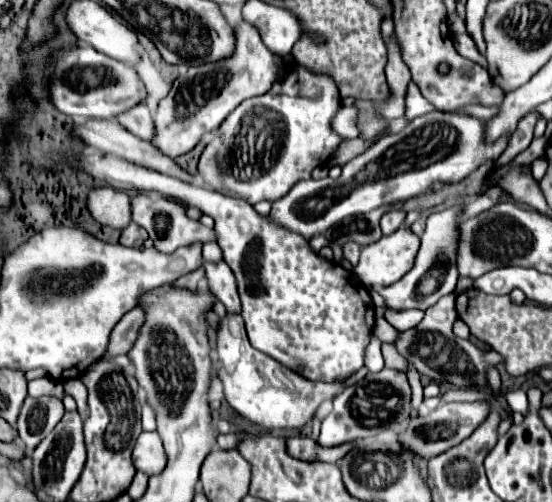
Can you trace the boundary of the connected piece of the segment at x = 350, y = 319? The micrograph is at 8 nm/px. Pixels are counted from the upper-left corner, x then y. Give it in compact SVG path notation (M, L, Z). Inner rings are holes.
M86 149L78 157L70 159L72 165L84 169L98 181L106 181L106 185L120 191L158 191L166 197L180 199L186 205L200 207L206 215L214 217L218 231L218 245L224 253L224 261L236 275L238 293L242 299L242 319L246 323L248 339L254 349L274 357L278 363L294 369L296 373L310 377L312 381L336 381L344 379L350 373L358 371L364 365L364 349L370 341L370 333L374 327L374 305L368 289L354 279L350 271L334 265L328 259L322 259L314 253L304 237L290 233L282 227L274 227L274 223L266 217L260 217L252 205L242 199L226 197L218 191L208 191L204 187L196 187L174 177L166 177L154 171L148 171L140 165L134 165L126 159L116 159L112 155L102 155L94 149Z

